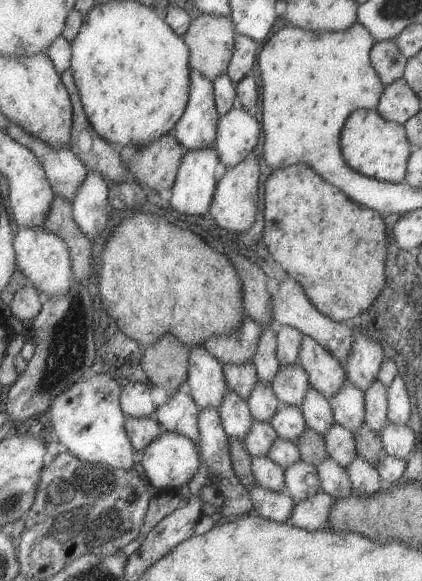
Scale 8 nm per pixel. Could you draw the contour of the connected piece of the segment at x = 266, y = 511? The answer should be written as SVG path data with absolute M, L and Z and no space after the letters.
M257 484L247 490L252 502L252 508L259 516L276 523L288 522L296 503L289 494L276 493L261 488Z

